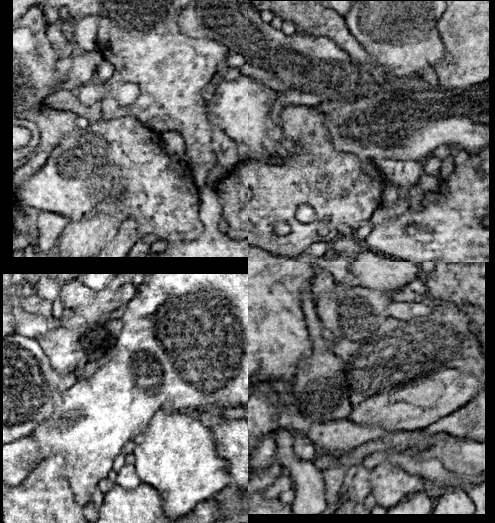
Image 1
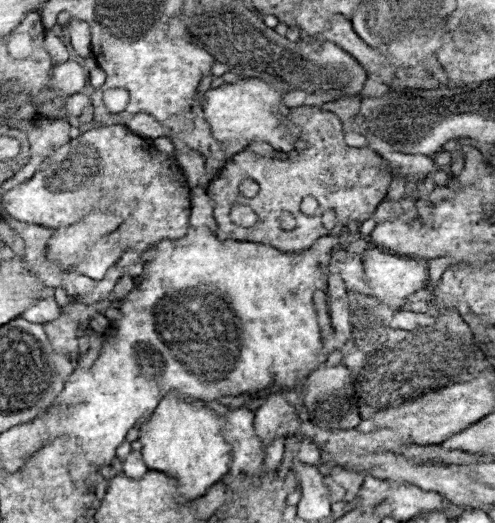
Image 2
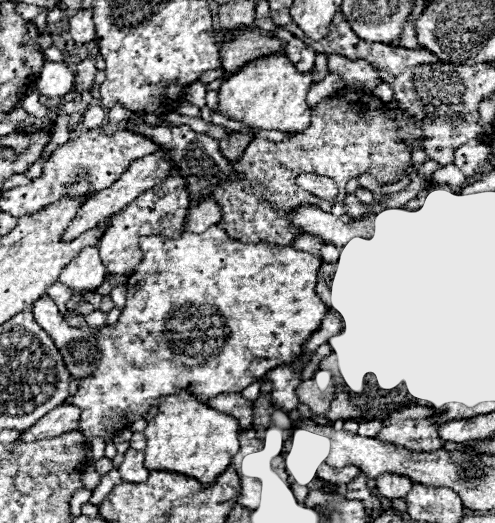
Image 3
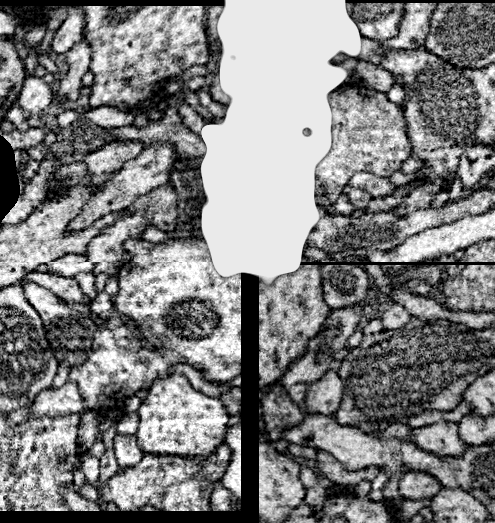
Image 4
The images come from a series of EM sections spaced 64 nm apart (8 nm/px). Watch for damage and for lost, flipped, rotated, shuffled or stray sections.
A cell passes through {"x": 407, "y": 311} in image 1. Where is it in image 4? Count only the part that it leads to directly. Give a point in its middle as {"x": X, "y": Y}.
{"x": 396, "y": 317}

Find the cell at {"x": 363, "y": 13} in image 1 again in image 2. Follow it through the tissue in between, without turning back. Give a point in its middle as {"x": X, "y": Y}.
{"x": 404, "y": 18}

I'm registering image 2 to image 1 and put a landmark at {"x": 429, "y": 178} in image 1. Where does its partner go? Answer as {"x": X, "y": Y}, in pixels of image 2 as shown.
{"x": 438, "y": 173}

